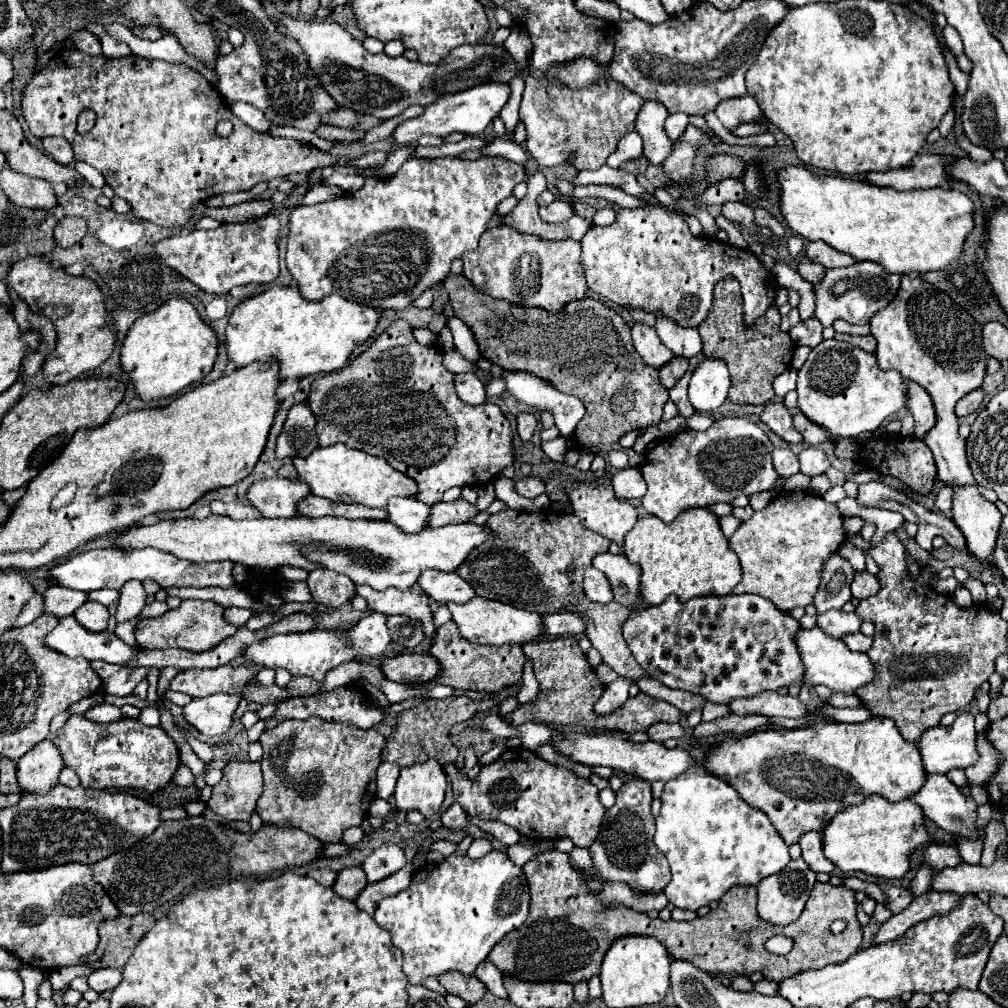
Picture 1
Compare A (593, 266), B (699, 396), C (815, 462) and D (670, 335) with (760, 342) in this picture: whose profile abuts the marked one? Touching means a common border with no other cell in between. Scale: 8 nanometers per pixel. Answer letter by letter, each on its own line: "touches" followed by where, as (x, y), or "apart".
A: touches (742, 303)
B: touches (728, 371)
C: apart
D: touches (700, 338)

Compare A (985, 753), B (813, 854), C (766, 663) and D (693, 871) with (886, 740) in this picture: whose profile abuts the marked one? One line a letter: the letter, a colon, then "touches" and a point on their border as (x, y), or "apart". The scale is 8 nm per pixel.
A: apart
B: touches (807, 832)
C: apart
D: touches (747, 802)

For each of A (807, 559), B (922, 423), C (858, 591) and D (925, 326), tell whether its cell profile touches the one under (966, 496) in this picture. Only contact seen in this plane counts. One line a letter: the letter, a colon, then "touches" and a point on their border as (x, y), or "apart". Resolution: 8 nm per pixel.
A: apart
B: apart
C: apart
D: touches (963, 485)

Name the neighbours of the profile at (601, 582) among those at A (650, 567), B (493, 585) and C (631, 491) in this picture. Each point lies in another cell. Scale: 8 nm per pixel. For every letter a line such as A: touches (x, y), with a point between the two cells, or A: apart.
A: apart
B: touches (587, 595)
C: apart

